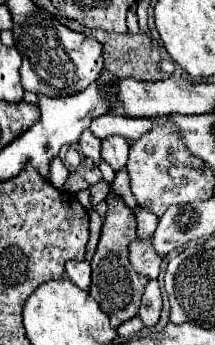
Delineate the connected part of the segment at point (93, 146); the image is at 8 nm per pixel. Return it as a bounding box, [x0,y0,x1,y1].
[78,129,100,165]

